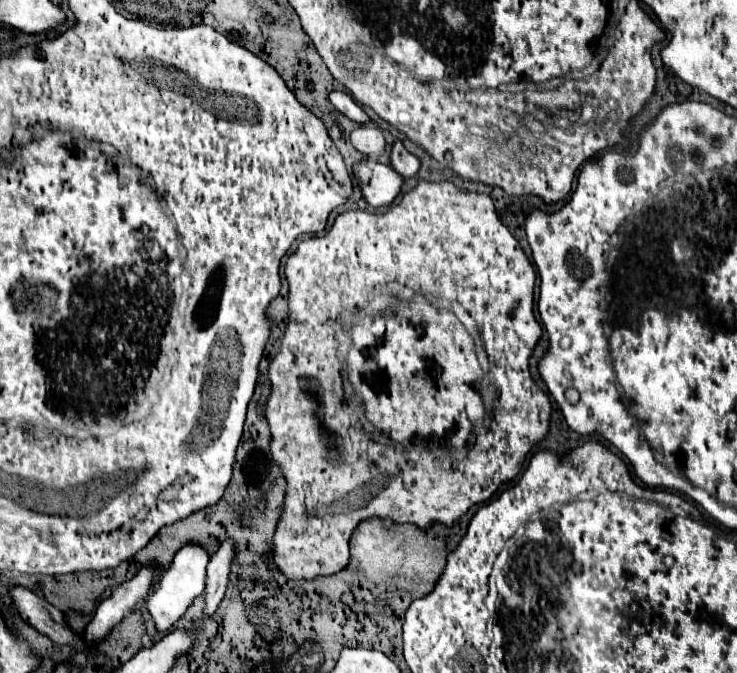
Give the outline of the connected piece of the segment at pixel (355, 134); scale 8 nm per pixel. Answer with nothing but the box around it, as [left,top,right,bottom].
[350,126,386,156]

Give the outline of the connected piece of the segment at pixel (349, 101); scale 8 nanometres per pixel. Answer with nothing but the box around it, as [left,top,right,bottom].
[330,90,370,124]

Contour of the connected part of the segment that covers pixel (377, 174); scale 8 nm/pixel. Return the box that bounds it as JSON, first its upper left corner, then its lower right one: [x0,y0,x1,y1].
[354,160,404,208]

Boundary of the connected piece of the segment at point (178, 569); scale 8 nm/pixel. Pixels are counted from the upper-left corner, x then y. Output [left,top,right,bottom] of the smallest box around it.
[148,544,210,632]

